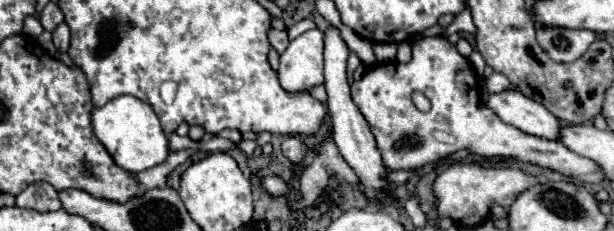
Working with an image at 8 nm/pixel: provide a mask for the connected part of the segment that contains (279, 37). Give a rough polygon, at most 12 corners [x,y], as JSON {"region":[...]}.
{"region":[[270,29],[268,39],[278,53],[288,47],[286,31]]}

